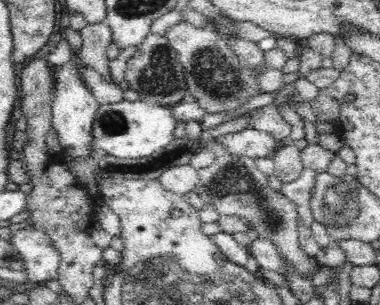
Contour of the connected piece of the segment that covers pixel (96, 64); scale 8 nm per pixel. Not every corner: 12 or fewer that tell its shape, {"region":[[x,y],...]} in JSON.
{"region":[[105,22],[80,31],[81,64],[113,82],[105,56],[112,32]]}

